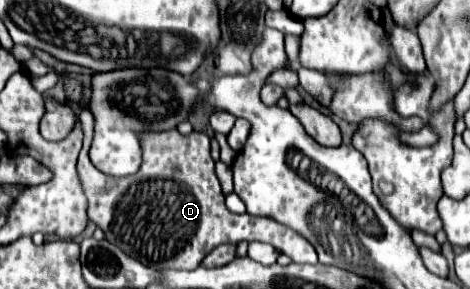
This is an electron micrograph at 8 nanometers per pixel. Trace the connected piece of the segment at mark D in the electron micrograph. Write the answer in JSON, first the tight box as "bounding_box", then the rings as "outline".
{"bounding_box":[61,73,317,269],"outline":[[[61,73],[65,95],[77,103],[83,125],[83,149],[79,155],[77,171],[89,199],[89,219],[103,229],[105,239],[121,247],[125,255],[145,263],[153,269],[193,269],[199,267],[203,257],[221,243],[263,241],[271,243],[277,251],[289,255],[295,263],[317,263],[313,245],[293,229],[253,215],[237,215],[225,207],[225,197],[215,175],[215,161],[209,153],[209,137],[201,131],[181,135],[173,131],[141,131],[143,163],[137,173],[127,177],[111,177],[101,173],[89,161],[89,147],[93,139],[95,119],[89,103],[83,99],[83,85]]]}

